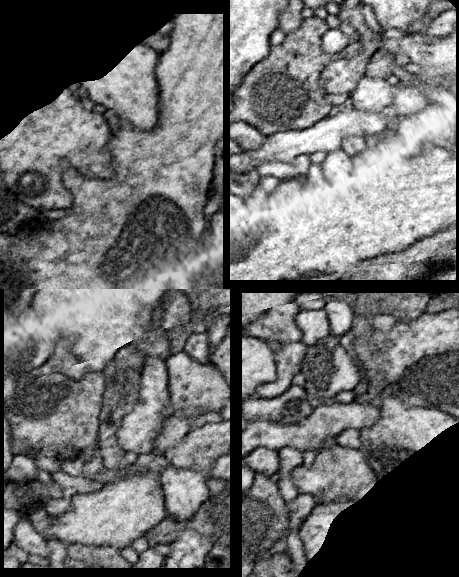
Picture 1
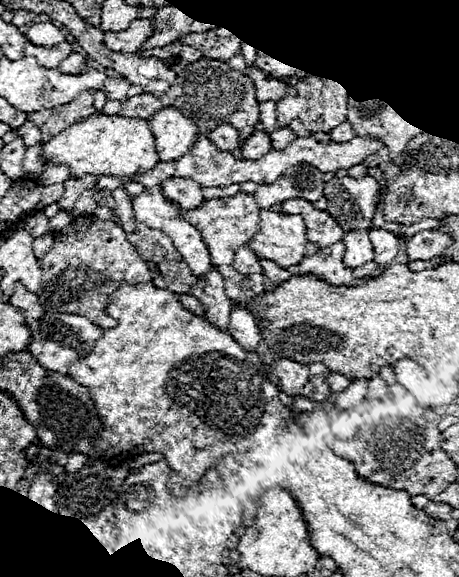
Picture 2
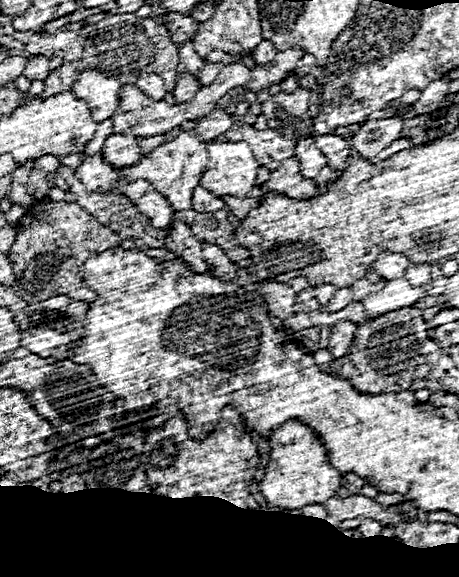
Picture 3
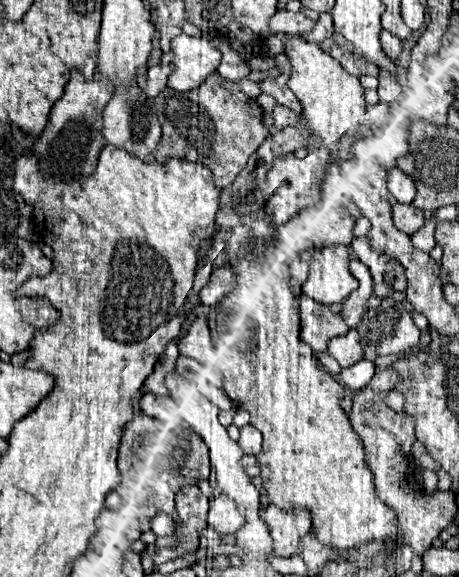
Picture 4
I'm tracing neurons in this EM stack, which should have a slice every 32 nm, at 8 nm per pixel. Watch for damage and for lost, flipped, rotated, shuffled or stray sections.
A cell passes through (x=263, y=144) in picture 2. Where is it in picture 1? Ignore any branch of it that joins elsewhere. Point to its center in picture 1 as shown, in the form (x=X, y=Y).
(x=267, y=461)

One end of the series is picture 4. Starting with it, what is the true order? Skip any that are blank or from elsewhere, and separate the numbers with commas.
4, 1, 2, 3

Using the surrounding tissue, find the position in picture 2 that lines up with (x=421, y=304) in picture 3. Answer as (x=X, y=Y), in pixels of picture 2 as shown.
(x=440, y=410)

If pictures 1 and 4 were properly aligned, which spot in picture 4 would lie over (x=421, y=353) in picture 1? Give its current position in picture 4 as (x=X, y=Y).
(x=442, y=406)

